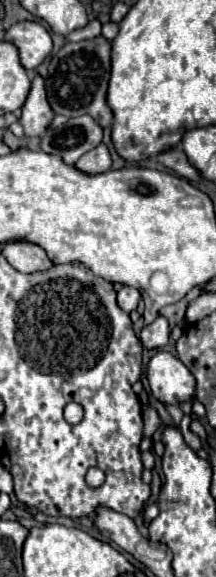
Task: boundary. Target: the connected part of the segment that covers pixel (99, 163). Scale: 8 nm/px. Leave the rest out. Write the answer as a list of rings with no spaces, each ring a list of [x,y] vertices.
[[[98,145],[96,149],[82,155],[82,159],[78,159],[76,163],[78,171],[90,171],[90,175],[98,175],[98,171],[108,171],[110,165],[112,165],[112,159],[106,145]]]

